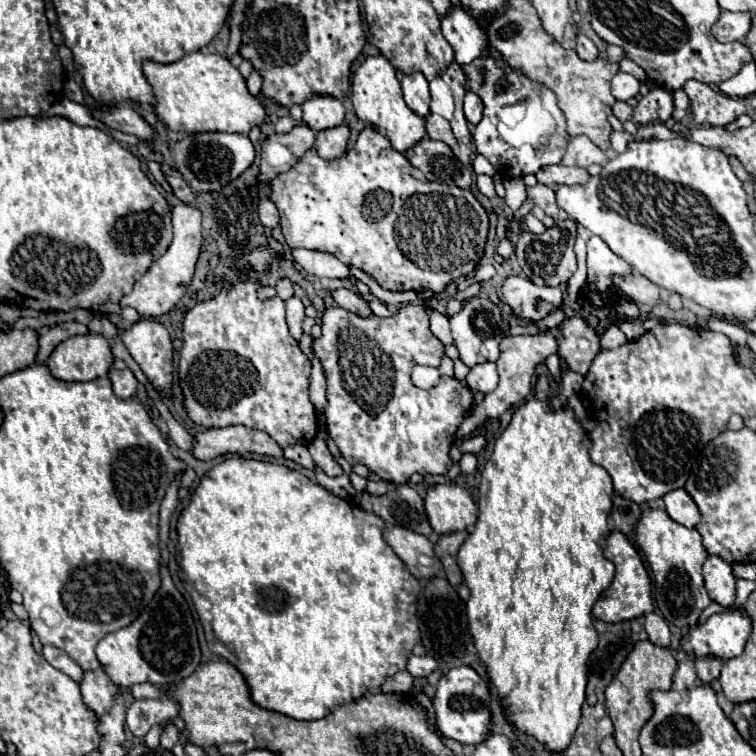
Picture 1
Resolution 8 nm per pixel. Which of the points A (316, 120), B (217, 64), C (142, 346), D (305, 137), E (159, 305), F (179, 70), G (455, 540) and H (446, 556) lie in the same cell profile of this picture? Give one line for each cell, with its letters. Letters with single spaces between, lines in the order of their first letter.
A
B F
C
D
E
G H

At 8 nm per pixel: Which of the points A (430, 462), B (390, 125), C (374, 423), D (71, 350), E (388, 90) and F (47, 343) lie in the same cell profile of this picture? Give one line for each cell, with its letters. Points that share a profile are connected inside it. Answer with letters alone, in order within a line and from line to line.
A C
B E
D
F

